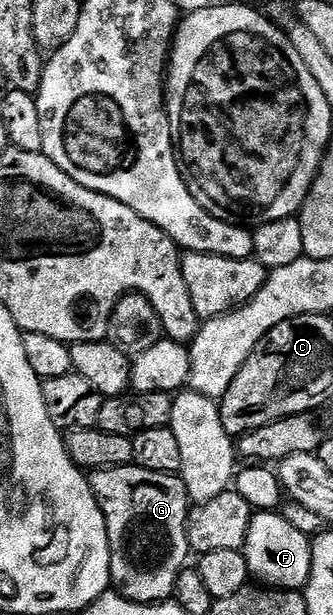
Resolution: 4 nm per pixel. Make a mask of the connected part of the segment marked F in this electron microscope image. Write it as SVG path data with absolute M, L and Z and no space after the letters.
M278 511L255 513L248 525L244 554L251 576L259 584L279 591L302 591L312 573L311 536L300 533Z

